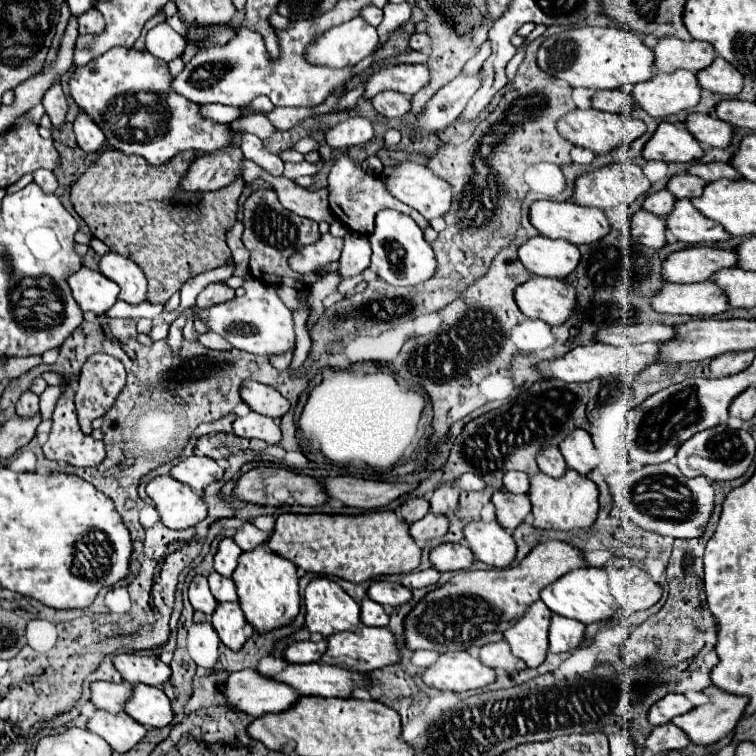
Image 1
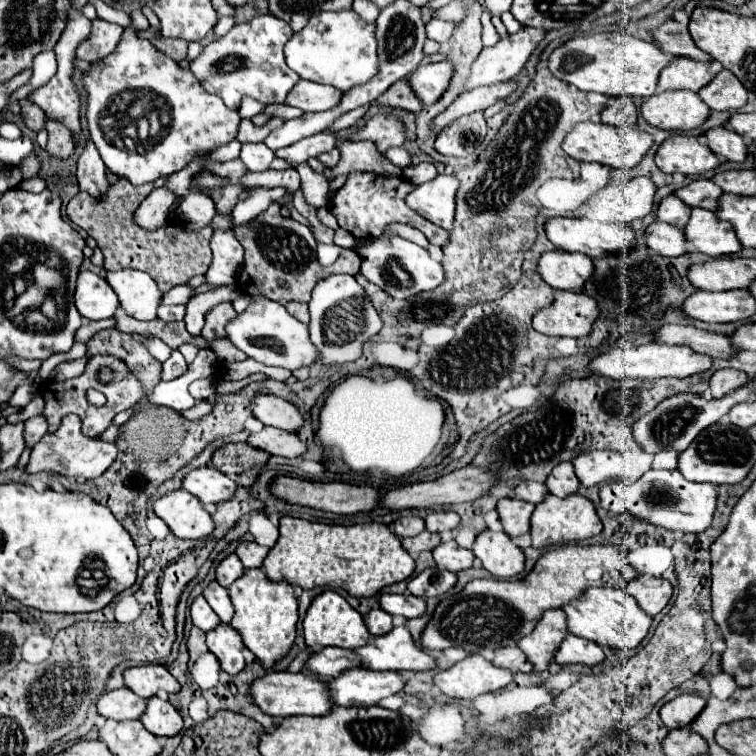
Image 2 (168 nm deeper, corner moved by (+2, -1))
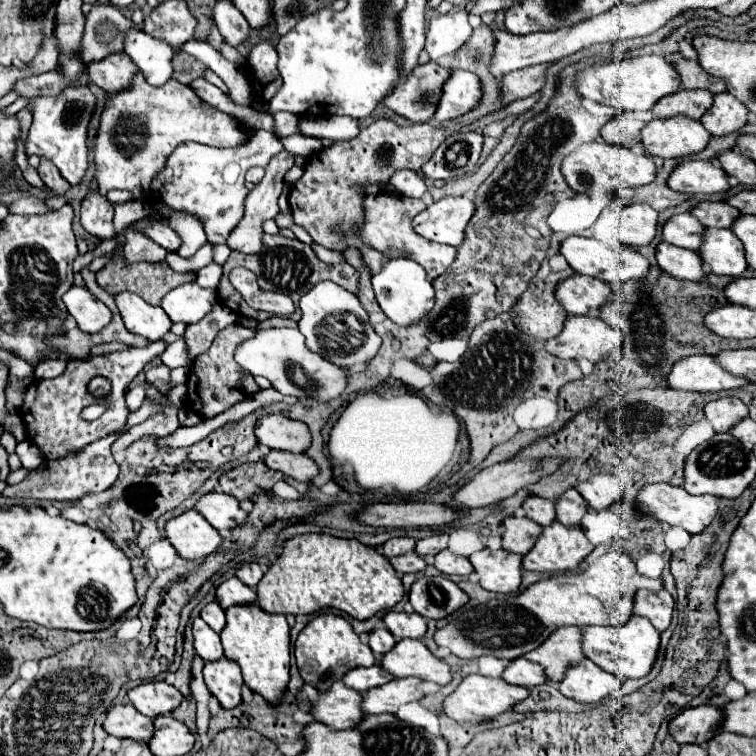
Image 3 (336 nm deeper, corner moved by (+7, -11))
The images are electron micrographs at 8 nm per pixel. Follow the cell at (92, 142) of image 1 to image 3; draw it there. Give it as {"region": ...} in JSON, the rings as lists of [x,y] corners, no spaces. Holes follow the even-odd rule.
{"region":[[[99,191],[87,195],[81,203],[81,225],[83,229],[105,241],[115,237],[115,227],[113,227],[113,207],[111,203],[99,195]]]}

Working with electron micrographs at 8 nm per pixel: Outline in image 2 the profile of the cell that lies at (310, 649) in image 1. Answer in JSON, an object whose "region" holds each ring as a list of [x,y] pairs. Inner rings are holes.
{"region":[[[324,647],[320,653],[312,653],[306,661],[306,669],[322,675],[324,679],[332,679],[352,667],[360,667],[358,657],[350,649],[340,647]]]}

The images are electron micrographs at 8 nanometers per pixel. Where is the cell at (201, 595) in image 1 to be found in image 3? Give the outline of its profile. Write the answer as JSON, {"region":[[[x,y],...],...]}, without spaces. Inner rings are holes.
{"region":[[[197,617],[193,623],[193,637],[195,637],[195,653],[205,661],[217,661],[223,657],[223,647],[219,641],[219,635],[209,629],[209,625]]]}

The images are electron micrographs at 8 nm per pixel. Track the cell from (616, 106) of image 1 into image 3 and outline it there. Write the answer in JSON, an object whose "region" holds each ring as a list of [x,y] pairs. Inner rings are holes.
{"region":[[[623,111],[621,115],[617,115],[615,119],[611,119],[603,129],[601,129],[601,137],[617,147],[625,147],[631,149],[633,145],[639,143],[639,135],[641,135],[641,127],[645,127],[643,119],[637,119],[633,113]]]}

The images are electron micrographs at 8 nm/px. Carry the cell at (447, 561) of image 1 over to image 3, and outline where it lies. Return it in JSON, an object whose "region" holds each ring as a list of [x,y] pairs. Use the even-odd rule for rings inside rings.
{"region":[[[441,551],[437,553],[431,563],[445,575],[453,577],[453,575],[461,575],[461,577],[467,577],[469,573],[473,573],[473,565],[467,557],[459,557],[459,555],[453,555],[451,551]]]}

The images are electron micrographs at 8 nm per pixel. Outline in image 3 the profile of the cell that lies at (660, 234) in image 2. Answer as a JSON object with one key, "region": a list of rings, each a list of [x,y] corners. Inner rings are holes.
{"region":[[[665,241],[657,247],[657,261],[659,261],[659,267],[675,279],[703,281],[707,275],[703,271],[703,259],[699,253],[681,249],[681,247],[673,247]]]}

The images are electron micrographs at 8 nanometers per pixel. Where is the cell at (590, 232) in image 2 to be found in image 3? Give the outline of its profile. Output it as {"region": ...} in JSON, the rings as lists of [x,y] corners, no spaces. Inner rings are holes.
{"region":[[[587,237],[565,239],[561,243],[561,255],[575,269],[575,273],[595,277],[595,279],[601,279],[601,281],[607,281],[613,285],[621,285],[621,283],[627,283],[631,279],[641,279],[649,273],[649,261],[639,251],[635,251],[633,247],[625,247],[625,245],[607,247],[595,239],[587,239]]]}

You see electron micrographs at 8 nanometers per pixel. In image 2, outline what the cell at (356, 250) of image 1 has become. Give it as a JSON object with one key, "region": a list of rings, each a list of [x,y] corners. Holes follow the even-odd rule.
{"region":[[[330,275],[316,283],[310,299],[310,339],[316,345],[320,365],[348,363],[362,355],[362,343],[382,327],[372,303],[366,303],[364,289],[352,275]]]}

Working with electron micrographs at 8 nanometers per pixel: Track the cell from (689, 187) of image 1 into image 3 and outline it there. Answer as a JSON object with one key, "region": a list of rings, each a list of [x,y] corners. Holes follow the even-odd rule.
{"region":[[[699,203],[691,211],[705,227],[717,227],[717,229],[729,229],[737,217],[741,217],[741,211],[731,207],[729,203]]]}

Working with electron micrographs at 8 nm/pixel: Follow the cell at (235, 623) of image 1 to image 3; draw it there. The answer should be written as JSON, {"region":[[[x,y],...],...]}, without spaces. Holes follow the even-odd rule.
{"region":[[[225,657],[213,663],[205,663],[203,675],[205,675],[207,689],[211,691],[211,695],[219,701],[223,709],[233,709],[241,705],[243,677],[237,663]]]}

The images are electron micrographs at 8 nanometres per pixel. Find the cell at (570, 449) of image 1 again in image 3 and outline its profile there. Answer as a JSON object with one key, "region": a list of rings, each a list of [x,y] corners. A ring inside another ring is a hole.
{"region":[[[595,475],[585,483],[577,485],[577,491],[595,511],[605,511],[615,503],[623,501],[625,485],[613,475]]]}

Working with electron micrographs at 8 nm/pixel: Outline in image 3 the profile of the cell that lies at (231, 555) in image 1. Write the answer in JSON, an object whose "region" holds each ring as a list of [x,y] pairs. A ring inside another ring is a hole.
{"region":[[[231,577],[227,581],[223,581],[217,587],[217,603],[223,609],[229,609],[233,605],[249,605],[249,603],[257,603],[257,595],[253,589],[245,587],[237,577]]]}

